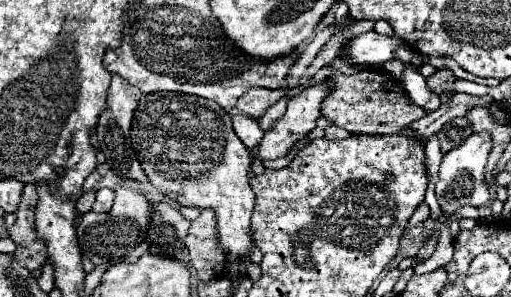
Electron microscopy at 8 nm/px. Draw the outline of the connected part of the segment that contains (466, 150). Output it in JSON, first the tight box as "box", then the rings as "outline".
{"box":[436,133,492,215],"outline":[[[474,133],[470,135],[460,147],[452,149],[450,153],[444,155],[442,165],[440,165],[440,179],[436,183],[436,197],[440,201],[442,213],[452,215],[458,207],[462,205],[484,205],[490,199],[488,185],[484,185],[484,171],[486,171],[486,161],[492,151],[492,137],[490,133]]]}

